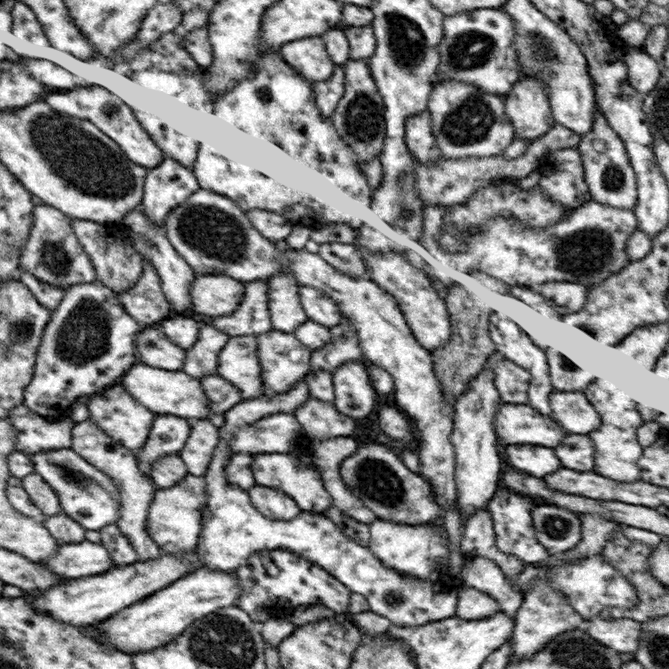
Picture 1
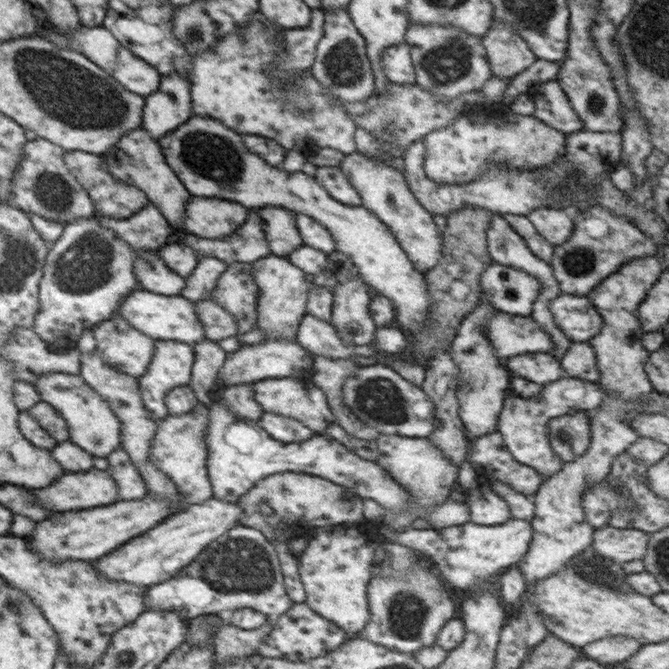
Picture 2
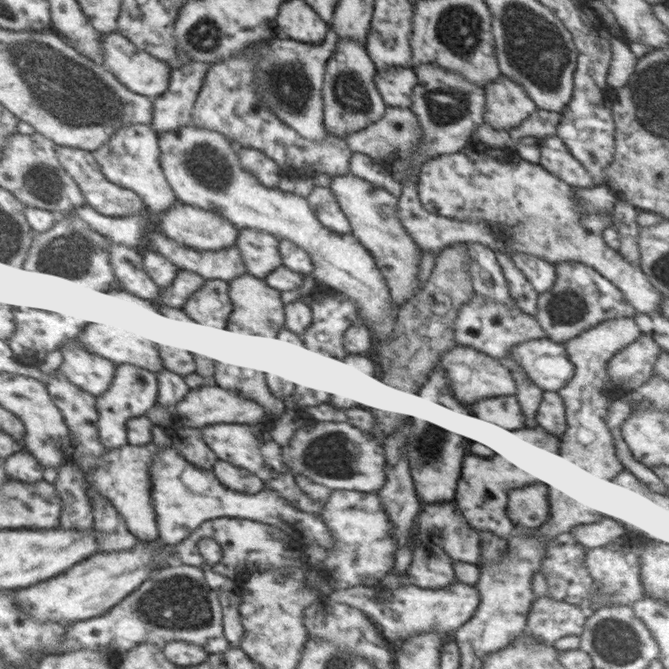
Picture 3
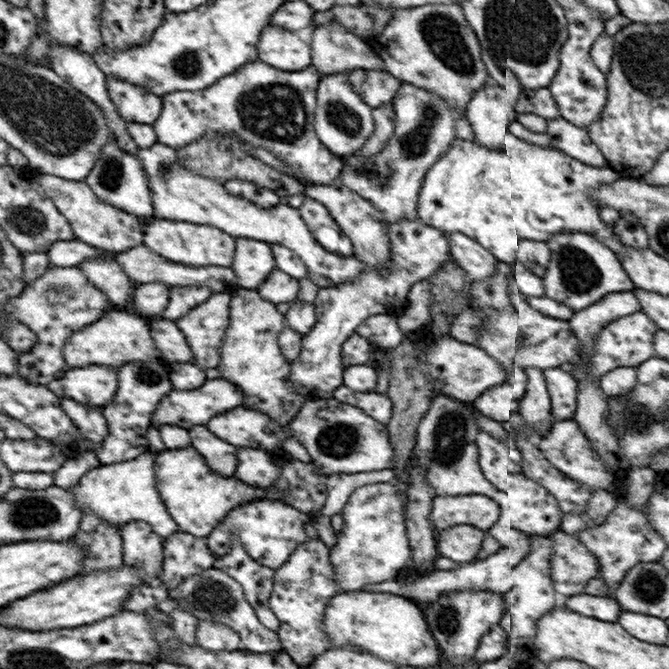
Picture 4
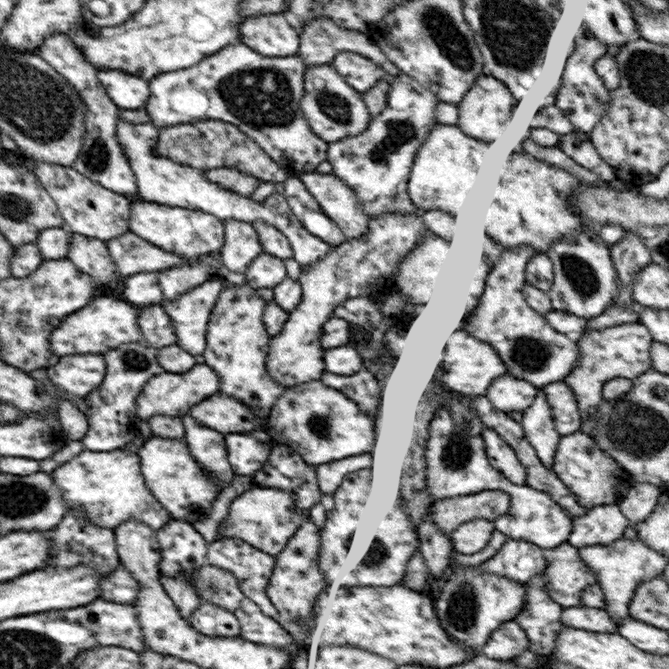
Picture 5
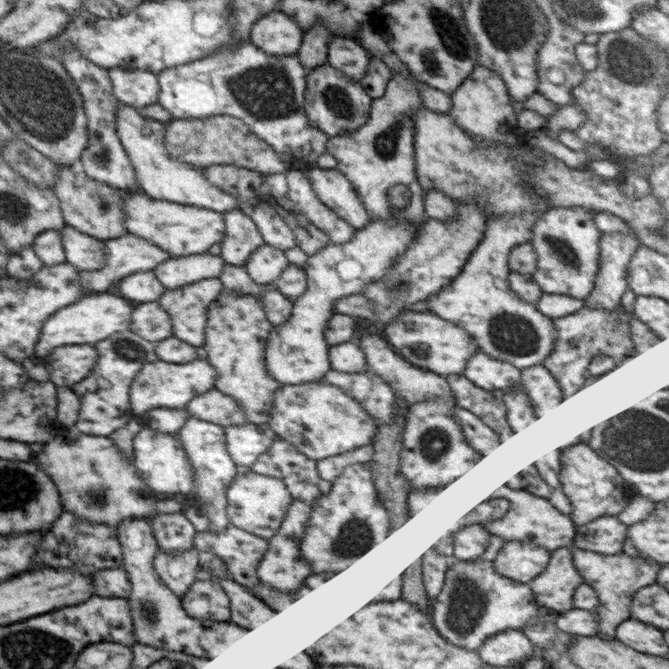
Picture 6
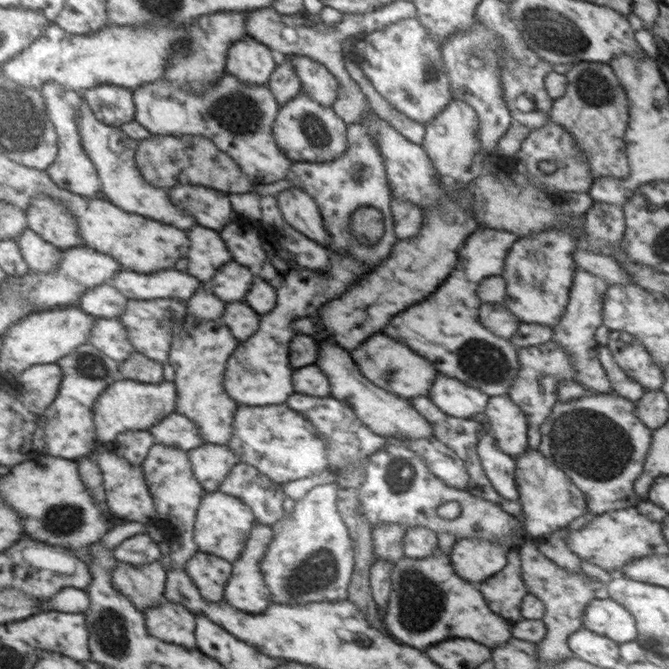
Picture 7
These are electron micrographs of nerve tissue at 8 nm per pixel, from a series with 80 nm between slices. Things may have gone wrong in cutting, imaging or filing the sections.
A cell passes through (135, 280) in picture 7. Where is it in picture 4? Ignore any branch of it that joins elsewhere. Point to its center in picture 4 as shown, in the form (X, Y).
(183, 299)

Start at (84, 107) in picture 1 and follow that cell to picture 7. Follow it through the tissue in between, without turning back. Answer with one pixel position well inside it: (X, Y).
(115, 106)

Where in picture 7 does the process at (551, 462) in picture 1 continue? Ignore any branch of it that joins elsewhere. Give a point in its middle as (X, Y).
(454, 398)

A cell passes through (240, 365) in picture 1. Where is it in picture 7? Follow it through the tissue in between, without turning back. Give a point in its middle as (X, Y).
(149, 324)

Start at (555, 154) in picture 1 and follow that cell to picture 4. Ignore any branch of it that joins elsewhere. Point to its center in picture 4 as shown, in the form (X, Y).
(574, 142)

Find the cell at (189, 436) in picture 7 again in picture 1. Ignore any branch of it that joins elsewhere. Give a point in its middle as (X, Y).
(297, 476)

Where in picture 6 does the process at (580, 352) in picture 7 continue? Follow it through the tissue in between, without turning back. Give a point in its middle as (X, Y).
(616, 249)

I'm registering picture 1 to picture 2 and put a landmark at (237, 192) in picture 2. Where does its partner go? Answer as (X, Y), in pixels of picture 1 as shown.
(238, 268)

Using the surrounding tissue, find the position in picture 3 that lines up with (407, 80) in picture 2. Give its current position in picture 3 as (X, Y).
(411, 111)

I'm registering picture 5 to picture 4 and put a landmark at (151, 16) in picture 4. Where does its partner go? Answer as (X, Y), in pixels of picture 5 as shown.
(136, 0)

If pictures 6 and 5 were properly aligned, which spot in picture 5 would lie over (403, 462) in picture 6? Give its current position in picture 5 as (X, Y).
(423, 480)

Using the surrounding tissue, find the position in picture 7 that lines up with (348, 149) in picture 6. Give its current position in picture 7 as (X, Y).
(321, 173)

